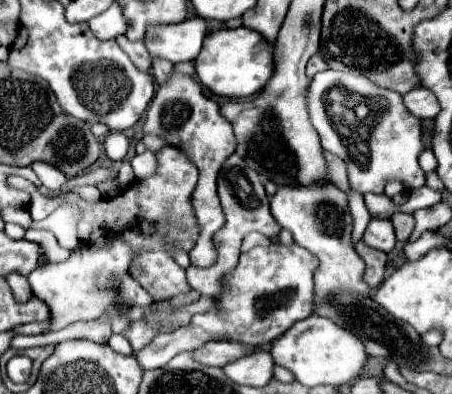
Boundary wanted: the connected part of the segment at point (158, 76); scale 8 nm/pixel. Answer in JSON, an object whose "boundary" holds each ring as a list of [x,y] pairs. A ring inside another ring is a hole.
{"boundary":[[[153,60],[153,76],[157,86],[163,86],[173,72],[173,64],[167,64],[167,60]]]}

